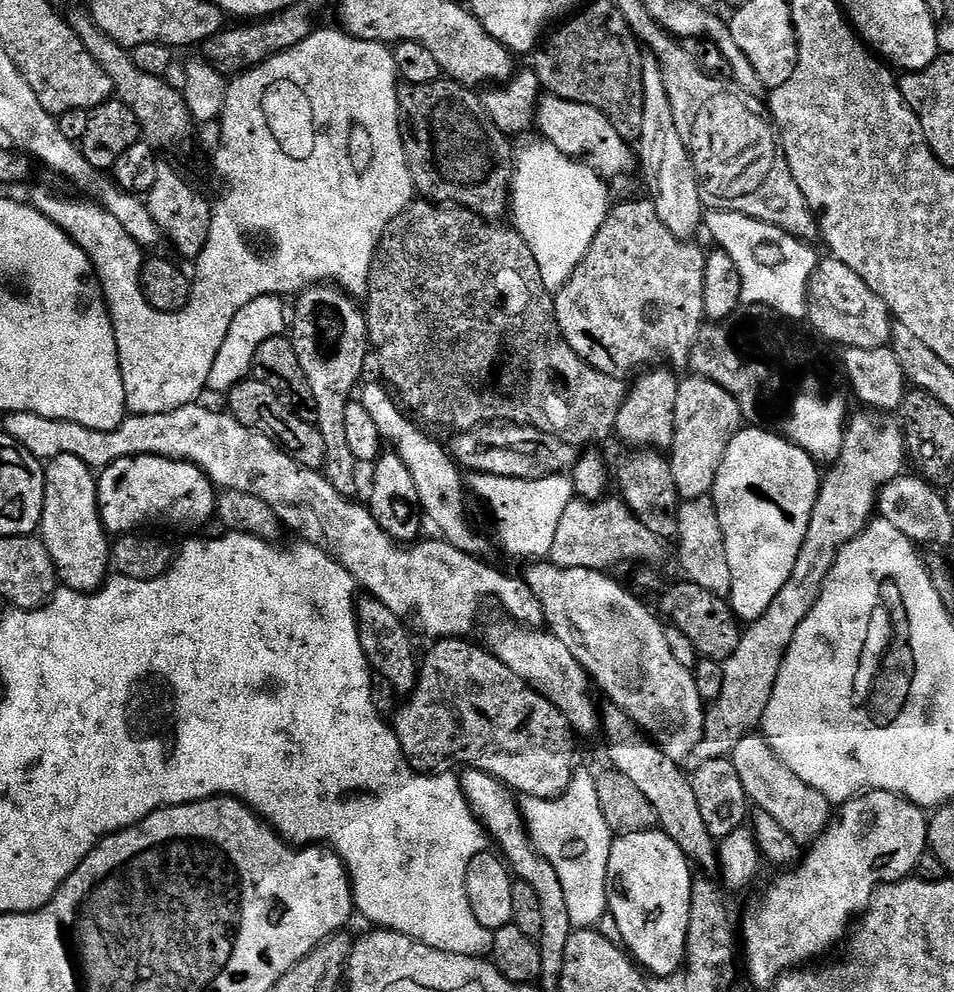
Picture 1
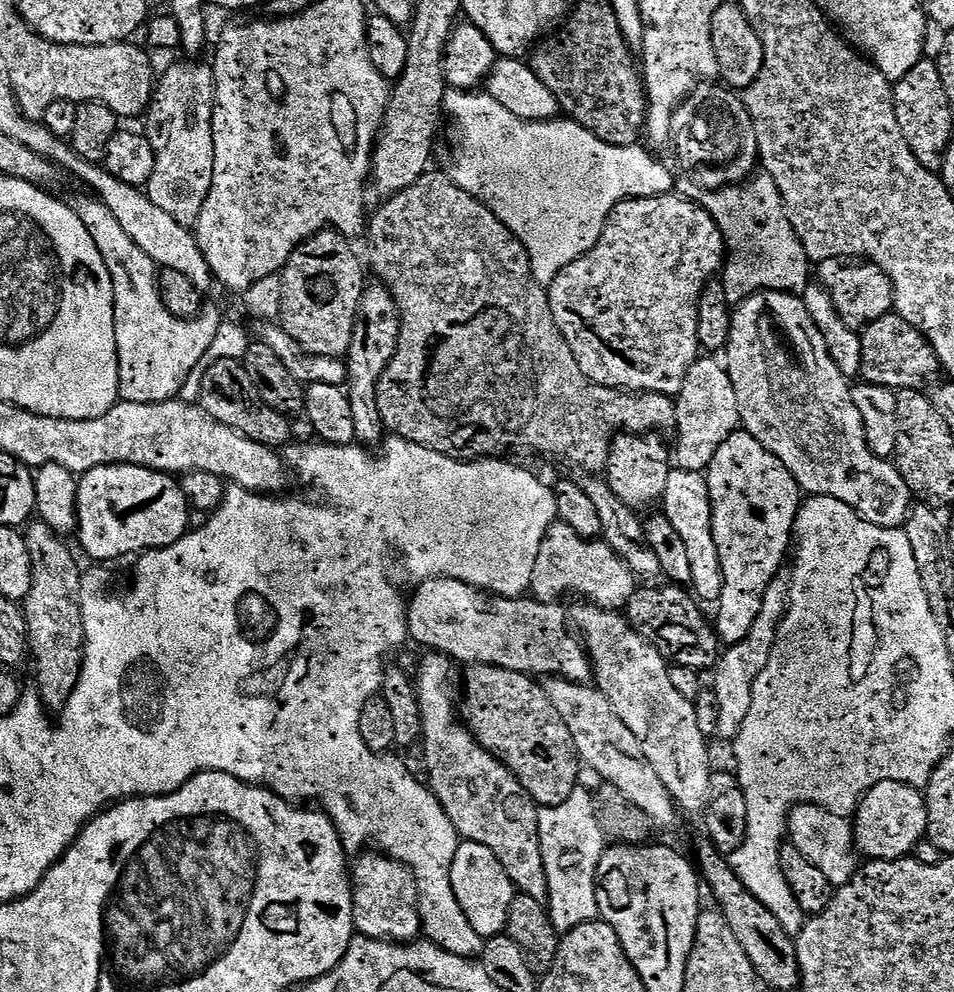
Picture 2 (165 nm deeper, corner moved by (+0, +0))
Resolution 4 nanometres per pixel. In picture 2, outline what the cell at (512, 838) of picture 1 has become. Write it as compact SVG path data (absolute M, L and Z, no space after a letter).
M434 651L425 656L428 657L421 662L420 673L415 673L414 683L418 706L422 710L422 749L429 768L427 783L461 837L465 841L481 843L494 852L517 893L547 901L548 875L538 834L540 808L536 799L501 760L494 758L492 752L487 752L472 737L472 731L458 719L458 704L452 701L452 679L455 676L457 679L458 668L452 657Z

